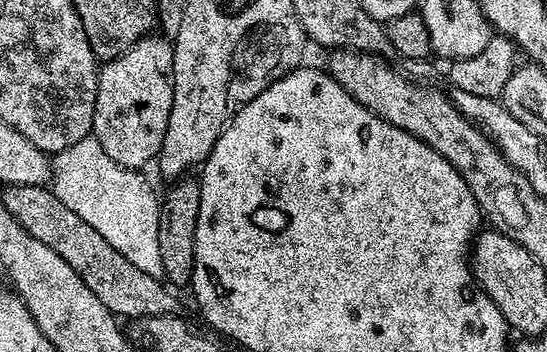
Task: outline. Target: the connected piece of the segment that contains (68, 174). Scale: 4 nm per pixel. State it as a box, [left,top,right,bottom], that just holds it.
[50,135,164,278]

